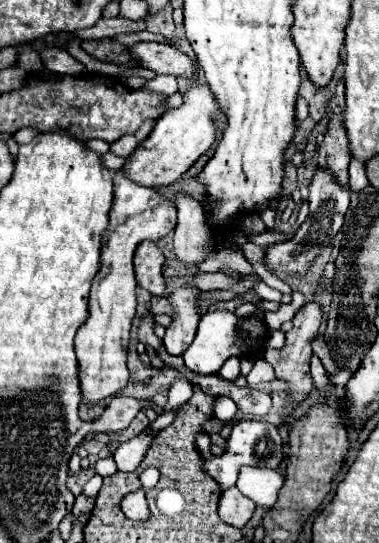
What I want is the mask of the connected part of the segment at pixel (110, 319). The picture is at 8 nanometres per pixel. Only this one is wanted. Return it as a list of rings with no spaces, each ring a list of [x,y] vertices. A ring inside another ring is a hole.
[[[119,170],[113,178],[115,196],[109,212],[109,226],[103,232],[101,242],[101,268],[91,284],[89,294],[89,318],[79,328],[75,336],[75,352],[79,362],[79,386],[81,398],[87,404],[97,404],[107,396],[115,396],[127,386],[127,348],[129,330],[135,316],[135,272],[133,272],[133,252],[141,240],[153,240],[167,236],[177,226],[177,210],[167,202],[155,188],[145,188],[131,184],[129,178]]]

